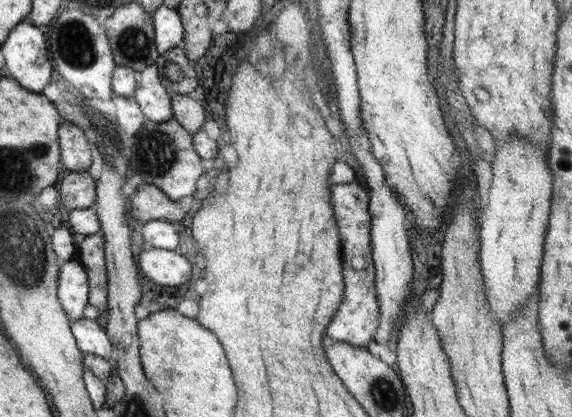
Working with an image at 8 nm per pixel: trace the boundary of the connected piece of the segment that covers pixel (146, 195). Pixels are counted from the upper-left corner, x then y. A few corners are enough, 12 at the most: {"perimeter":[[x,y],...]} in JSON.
{"perimeter":[[144,182],[128,203],[141,223],[176,224],[185,216],[180,201]]}

